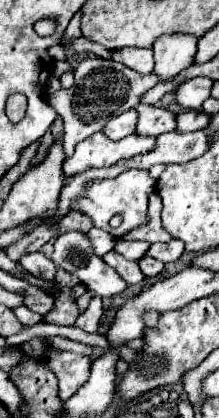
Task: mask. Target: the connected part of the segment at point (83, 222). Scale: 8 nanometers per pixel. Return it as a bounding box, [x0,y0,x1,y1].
[58,212,92,234]

